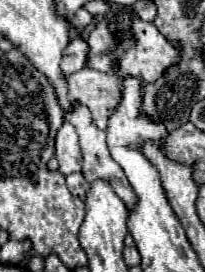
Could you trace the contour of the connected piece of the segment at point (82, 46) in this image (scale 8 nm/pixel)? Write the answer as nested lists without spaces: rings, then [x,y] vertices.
[[[75,38],[63,54],[61,68],[65,74],[73,74],[73,72],[85,68],[85,64],[87,64],[87,42],[83,38]]]

